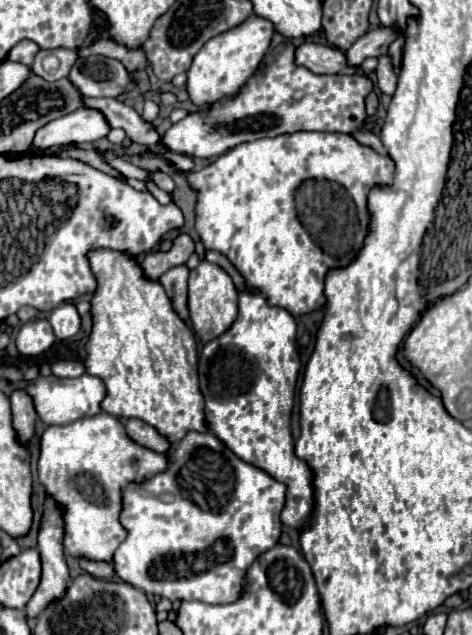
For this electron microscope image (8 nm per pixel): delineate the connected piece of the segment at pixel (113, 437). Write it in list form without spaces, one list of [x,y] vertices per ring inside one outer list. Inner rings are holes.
[[[104,411],[98,413],[98,415],[94,415],[94,417],[78,419],[78,421],[70,423],[70,425],[52,425],[52,427],[48,427],[48,429],[44,431],[40,438],[38,479],[40,479],[40,483],[44,485],[46,495],[52,497],[52,499],[56,501],[56,505],[62,509],[62,519],[64,519],[64,539],[62,539],[62,543],[64,543],[64,549],[66,549],[74,559],[86,557],[86,559],[90,559],[90,561],[106,561],[106,563],[112,563],[114,551],[116,551],[118,545],[126,539],[126,529],[124,529],[124,527],[120,525],[120,521],[118,521],[118,515],[120,515],[120,509],[122,509],[122,503],[120,503],[120,501],[122,501],[122,489],[124,489],[124,485],[130,483],[130,481],[146,481],[146,479],[150,479],[152,475],[156,475],[156,473],[160,473],[160,471],[166,471],[166,455],[154,453],[152,449],[146,449],[146,447],[134,443],[134,441],[126,435],[124,425],[122,425],[114,415],[108,415],[108,413],[104,413]]]

